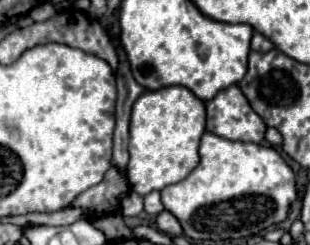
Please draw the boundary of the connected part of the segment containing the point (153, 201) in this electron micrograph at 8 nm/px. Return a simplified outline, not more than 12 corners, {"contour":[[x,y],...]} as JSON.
{"contour":[[151,192],[145,200],[145,212],[157,216],[163,212],[159,192]]}

